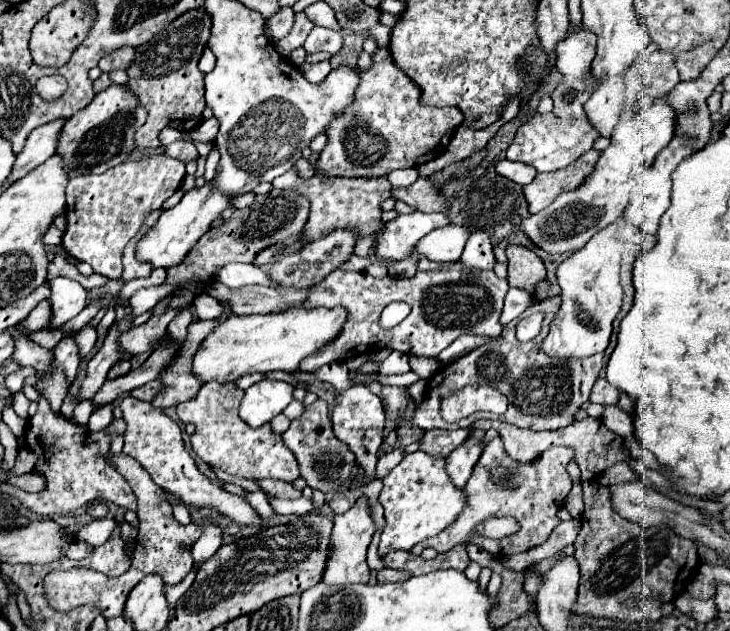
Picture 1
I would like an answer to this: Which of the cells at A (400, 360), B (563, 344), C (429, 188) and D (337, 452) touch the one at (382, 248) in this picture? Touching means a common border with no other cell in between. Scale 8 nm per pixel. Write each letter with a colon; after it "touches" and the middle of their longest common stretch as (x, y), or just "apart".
A: apart
B: apart
C: touches (431, 212)
D: apart

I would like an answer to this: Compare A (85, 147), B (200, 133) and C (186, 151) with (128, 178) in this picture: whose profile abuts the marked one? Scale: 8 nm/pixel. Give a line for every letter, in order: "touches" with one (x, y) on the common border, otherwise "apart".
A: touches (99, 173)
B: apart
C: touches (174, 158)

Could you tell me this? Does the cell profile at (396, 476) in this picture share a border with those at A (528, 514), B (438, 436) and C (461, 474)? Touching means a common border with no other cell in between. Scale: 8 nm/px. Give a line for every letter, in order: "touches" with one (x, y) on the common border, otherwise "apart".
A: touches (446, 526)
B: touches (431, 456)
C: touches (449, 478)

